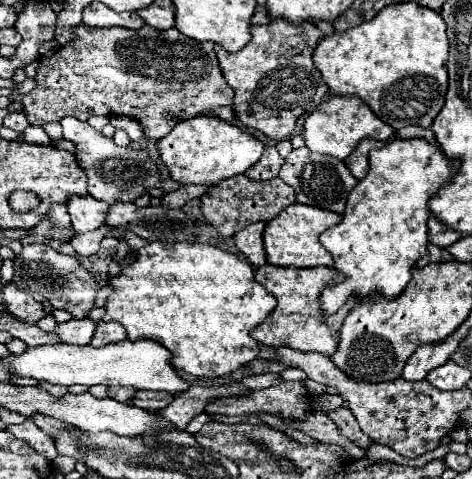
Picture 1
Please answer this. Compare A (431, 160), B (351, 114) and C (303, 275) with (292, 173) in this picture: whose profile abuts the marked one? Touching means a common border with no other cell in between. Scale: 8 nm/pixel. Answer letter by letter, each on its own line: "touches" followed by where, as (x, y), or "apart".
A: touches (347, 196)
B: touches (323, 154)
C: apart

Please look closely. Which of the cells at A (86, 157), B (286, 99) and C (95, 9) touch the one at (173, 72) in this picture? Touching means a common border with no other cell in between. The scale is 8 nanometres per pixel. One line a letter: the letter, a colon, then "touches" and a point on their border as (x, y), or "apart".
A: touches (72, 116)
B: touches (223, 75)
C: touches (112, 25)

